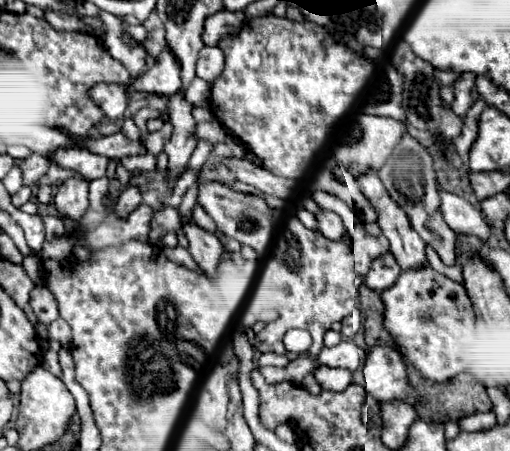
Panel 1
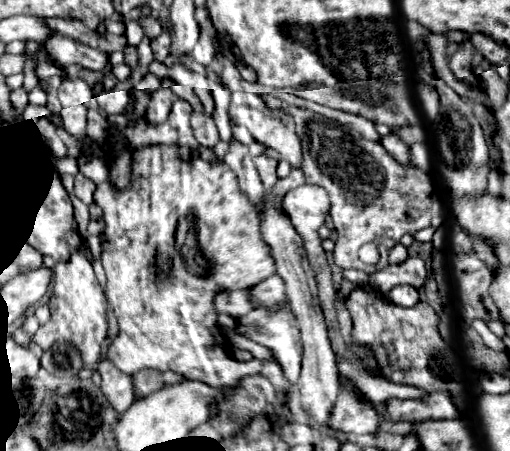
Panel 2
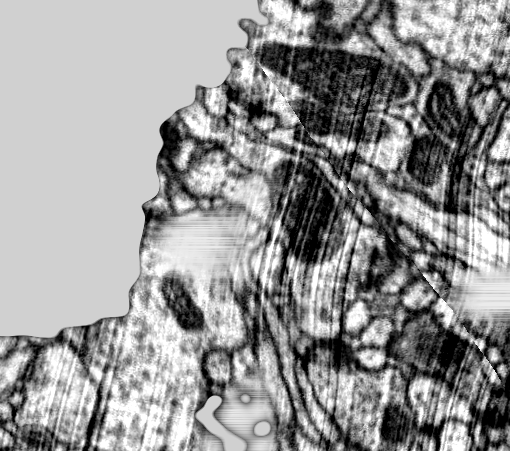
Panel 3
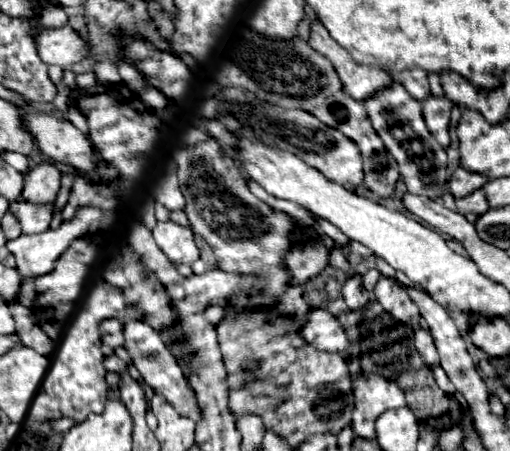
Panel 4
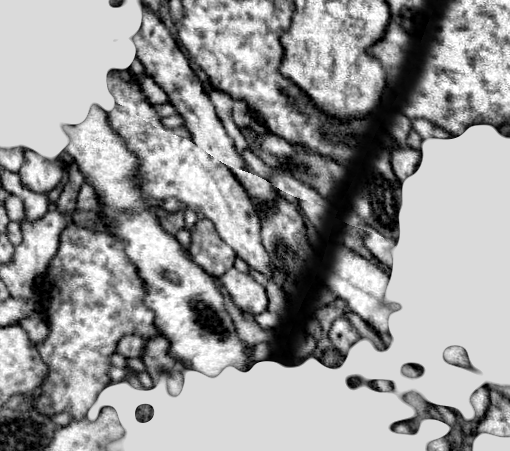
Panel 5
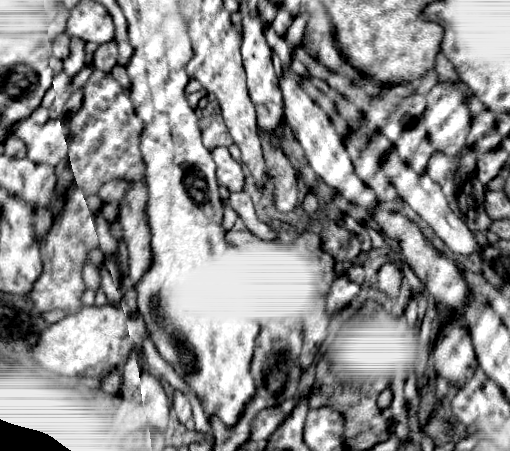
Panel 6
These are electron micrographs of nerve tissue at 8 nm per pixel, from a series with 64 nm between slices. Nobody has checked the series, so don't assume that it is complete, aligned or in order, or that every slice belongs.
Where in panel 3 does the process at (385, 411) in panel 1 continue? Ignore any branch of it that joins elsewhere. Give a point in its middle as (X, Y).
(423, 450)

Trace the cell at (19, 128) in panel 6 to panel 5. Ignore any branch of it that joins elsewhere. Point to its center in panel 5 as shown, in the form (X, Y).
(22, 277)

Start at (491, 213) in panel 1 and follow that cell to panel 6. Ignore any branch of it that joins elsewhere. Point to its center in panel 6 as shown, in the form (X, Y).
(507, 229)

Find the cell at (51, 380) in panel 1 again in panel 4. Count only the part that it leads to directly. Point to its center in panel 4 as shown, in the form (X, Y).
(25, 386)

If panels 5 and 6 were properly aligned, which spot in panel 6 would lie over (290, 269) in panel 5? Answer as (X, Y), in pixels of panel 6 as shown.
(272, 168)

